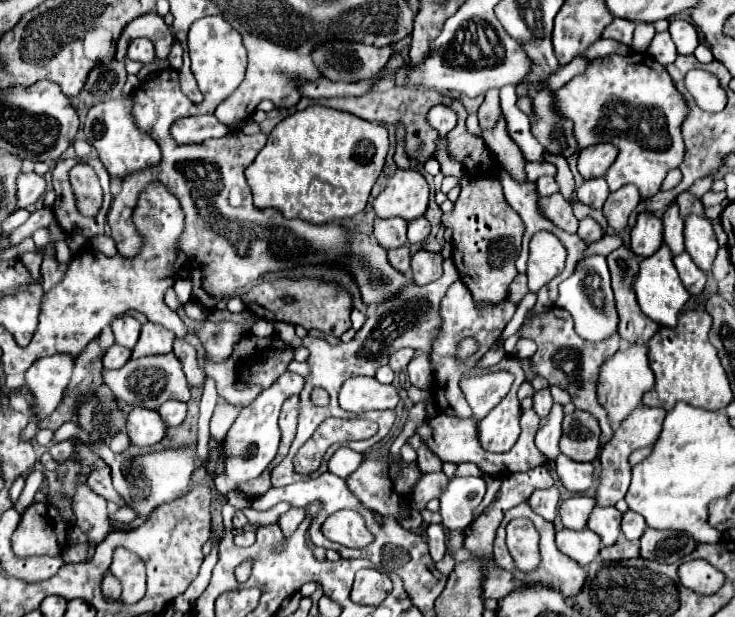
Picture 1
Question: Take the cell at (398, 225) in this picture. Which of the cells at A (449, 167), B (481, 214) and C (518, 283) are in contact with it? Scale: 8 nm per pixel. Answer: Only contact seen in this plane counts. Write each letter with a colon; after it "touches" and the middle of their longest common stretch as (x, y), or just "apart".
A: apart
B: apart
C: apart

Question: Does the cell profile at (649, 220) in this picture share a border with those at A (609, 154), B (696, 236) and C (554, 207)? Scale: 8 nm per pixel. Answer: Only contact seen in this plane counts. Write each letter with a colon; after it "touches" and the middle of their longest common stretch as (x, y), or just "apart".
A: apart
B: apart
C: apart

